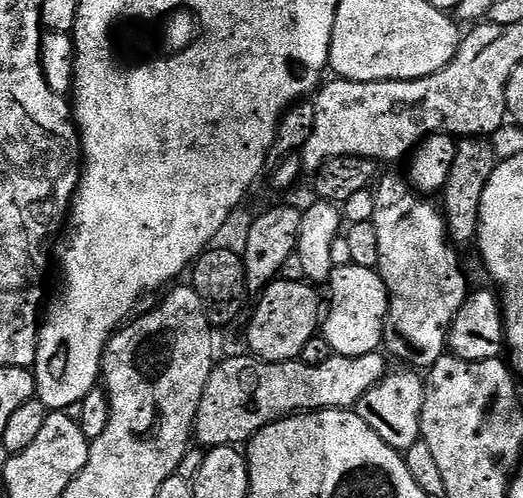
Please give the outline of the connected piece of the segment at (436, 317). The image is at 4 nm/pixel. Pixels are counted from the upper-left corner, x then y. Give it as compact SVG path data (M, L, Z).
M383 176L373 190L376 199L374 226L376 239L380 242L380 259L376 266L379 275L384 279L386 290L390 296L388 315L386 316L385 348L390 348L391 358L399 357L399 362L418 371L429 370L430 367L448 349L450 340L450 324L460 307L466 302L466 273L462 270L462 261L458 258L459 250L450 240L450 232L446 229L446 218L443 210L433 205L429 196L423 195L410 184L409 180L398 177Z

